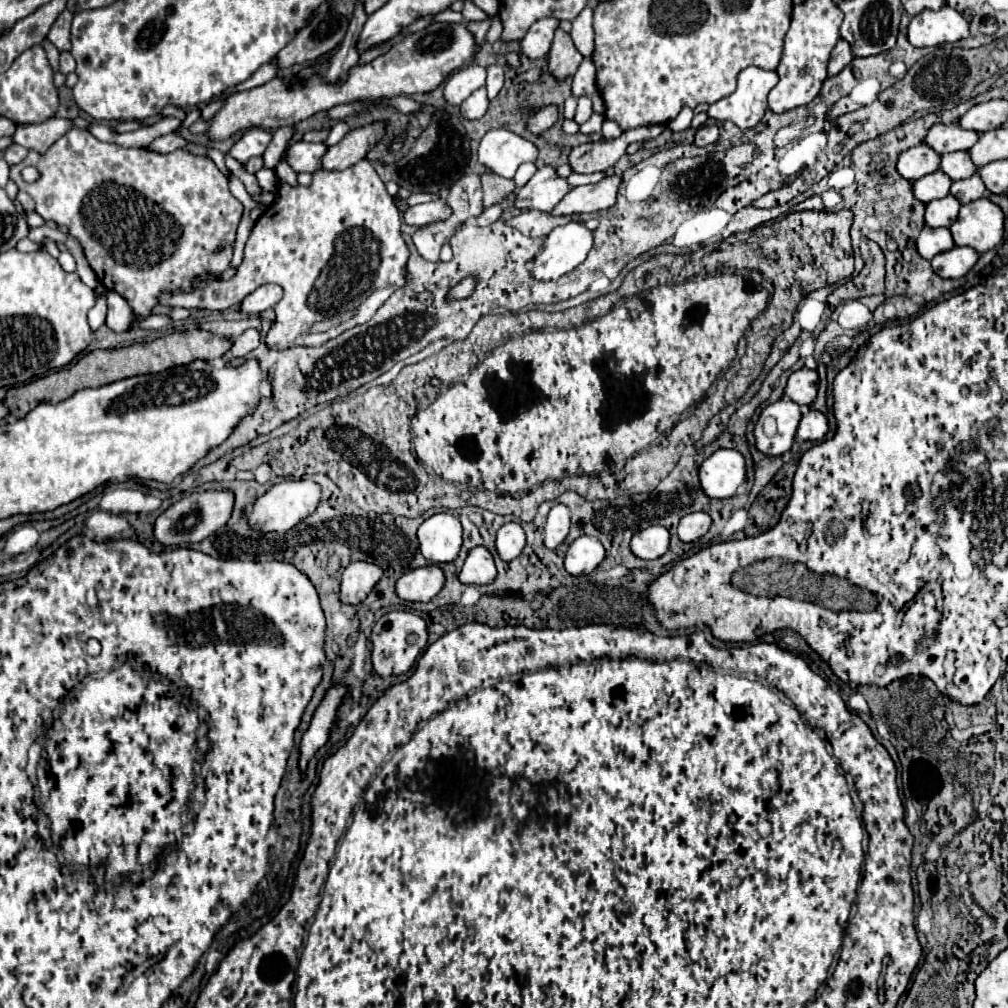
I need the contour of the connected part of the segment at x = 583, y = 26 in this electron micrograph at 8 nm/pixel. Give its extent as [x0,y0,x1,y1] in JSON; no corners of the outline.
[571,6,593,58]

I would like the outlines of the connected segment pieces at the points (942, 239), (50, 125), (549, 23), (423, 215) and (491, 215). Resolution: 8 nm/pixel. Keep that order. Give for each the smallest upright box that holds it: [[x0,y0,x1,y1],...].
[[917,226,955,260],[13,118,75,154],[521,18,559,60],[405,198,451,226],[477,206,503,226]]

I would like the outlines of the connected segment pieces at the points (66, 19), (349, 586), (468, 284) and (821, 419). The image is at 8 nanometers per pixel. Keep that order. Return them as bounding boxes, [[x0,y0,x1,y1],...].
[[47,10,73,52],[341,562,383,604],[447,276,477,300],[797,408,829,442]]

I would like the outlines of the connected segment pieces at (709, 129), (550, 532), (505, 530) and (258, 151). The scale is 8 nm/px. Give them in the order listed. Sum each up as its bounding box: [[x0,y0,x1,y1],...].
[[695,124,719,146],[545,504,569,550],[497,522,525,562],[229,128,271,164]]

